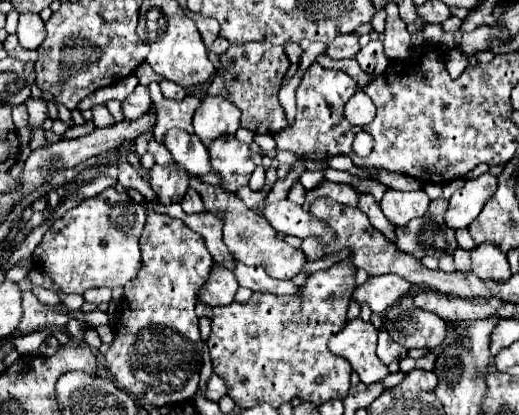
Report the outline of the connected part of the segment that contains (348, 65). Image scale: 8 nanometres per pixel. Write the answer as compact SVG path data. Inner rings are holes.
M322 54L322 56L318 56L318 62L320 62L324 68L344 70L348 76L354 76L354 80L358 80L360 84L366 84L366 80L370 80L370 76L366 76L366 74L360 70L360 66L358 66L356 60L332 60L332 58L328 60L326 54Z

